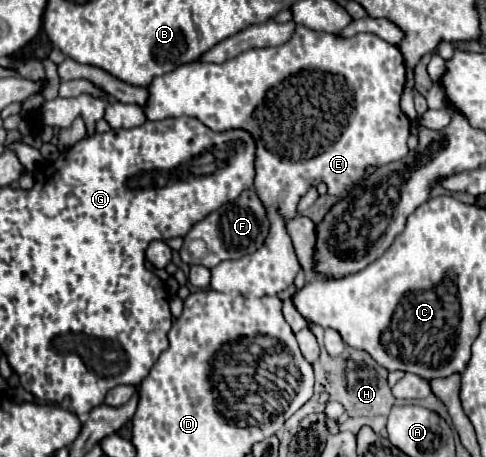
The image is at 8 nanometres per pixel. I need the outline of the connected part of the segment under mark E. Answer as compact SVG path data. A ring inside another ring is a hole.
M298 25L286 45L250 49L220 65L194 61L166 75L154 77L148 89L150 97L144 107L150 121L186 115L202 121L212 131L222 133L230 129L244 129L256 139L254 189L268 211L268 219L272 223L270 235L266 237L264 247L256 253L218 263L212 269L210 281L214 291L242 297L264 297L278 295L290 287L300 271L300 263L286 231L286 223L296 215L296 205L308 189L318 183L326 183L330 195L342 195L346 189L360 183L366 167L388 165L408 155L408 145L404 141L406 117L400 109L404 71L406 67L400 49L374 33L358 33L354 37L340 39L332 33L320 33Z

